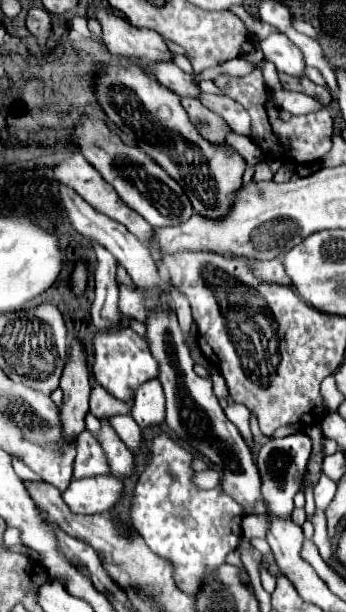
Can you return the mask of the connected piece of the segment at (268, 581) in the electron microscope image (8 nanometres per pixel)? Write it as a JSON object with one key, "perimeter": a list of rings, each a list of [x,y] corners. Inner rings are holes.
{"perimeter":[[[262,561],[260,578],[263,588],[267,592],[272,593],[276,586],[276,579],[270,574],[268,569],[268,563],[266,561]]]}

